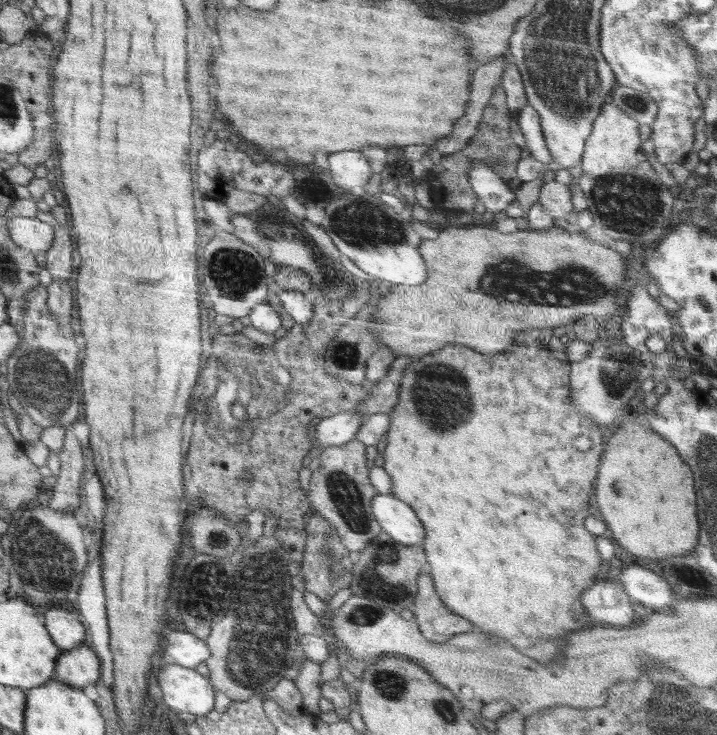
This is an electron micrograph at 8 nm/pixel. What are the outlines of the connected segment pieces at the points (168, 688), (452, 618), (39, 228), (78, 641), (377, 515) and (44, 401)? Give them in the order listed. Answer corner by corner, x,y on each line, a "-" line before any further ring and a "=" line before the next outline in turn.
162,664
159,669
155,677
162,692
162,700
168,708
180,713
190,712
197,717
213,709
216,690
209,678
179,664
=
425,570
417,580
418,594
415,596
411,611
415,614
419,630
432,642
446,642
454,635
470,633
474,624
452,612
438,596
433,578
=
14,217
7,222
10,238
31,254
46,252
54,240
54,229
36,217
=
51,607
42,619
50,638
62,651
72,650
87,643
87,627
78,616
72,616
61,607
=
378,494
372,499
374,520
384,533
403,545
418,545
426,531
415,510
392,494
=
39,282
33,289
30,289
22,300
25,300
24,306
26,306
21,322
22,340
7,358
8,374
5,376
12,388
10,391
14,392
16,400
25,414
29,415
38,426
43,429
50,428
50,426
62,426
67,429
68,426
73,426
74,422
78,422
78,414
82,414
82,390
78,390
78,386
80,386
80,372
78,372
80,348
74,339
76,334
72,330
71,323
62,324
54,320
47,305
47,288
42,283

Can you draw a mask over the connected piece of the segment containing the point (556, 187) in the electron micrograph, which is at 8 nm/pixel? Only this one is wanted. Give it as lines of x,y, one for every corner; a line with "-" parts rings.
555,180
541,186
538,203
555,218
572,219
575,213
568,185

